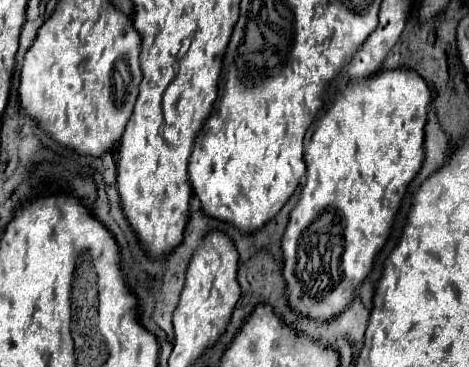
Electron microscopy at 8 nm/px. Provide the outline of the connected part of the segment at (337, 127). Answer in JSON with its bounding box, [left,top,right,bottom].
[281,68,431,320]

